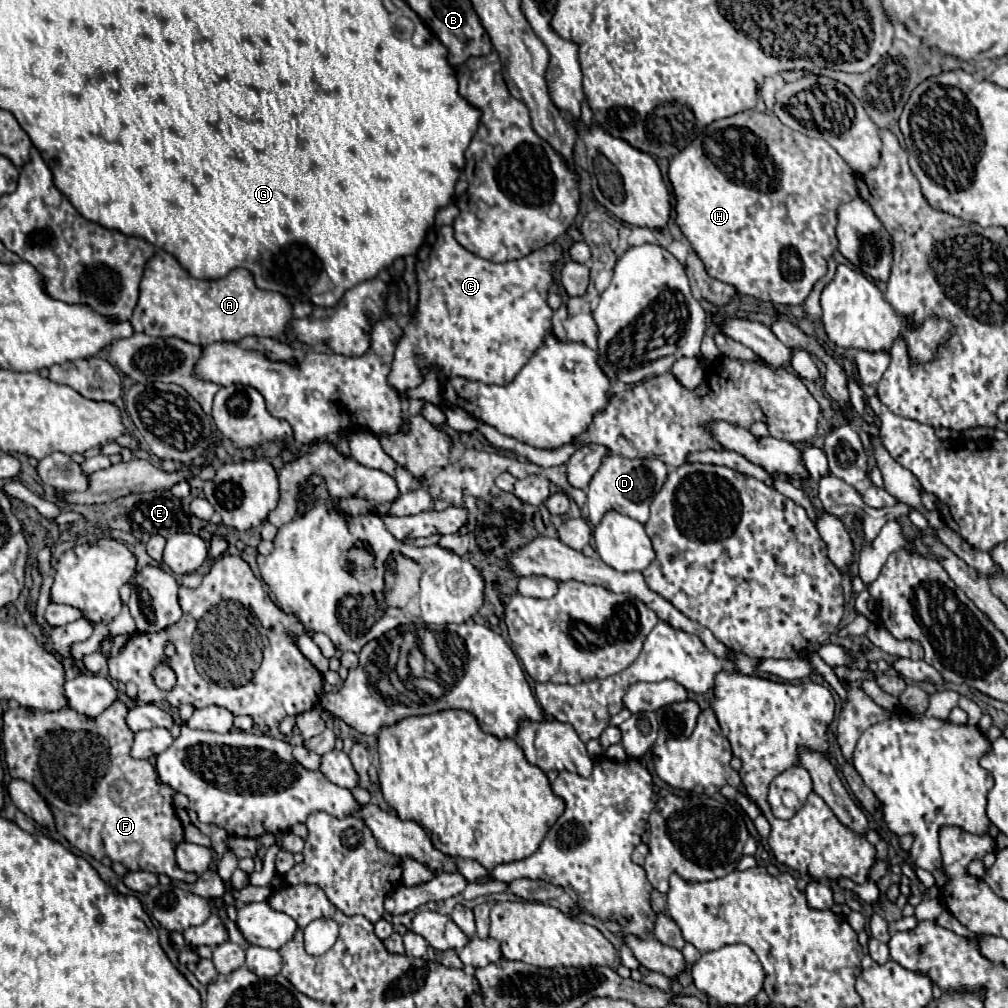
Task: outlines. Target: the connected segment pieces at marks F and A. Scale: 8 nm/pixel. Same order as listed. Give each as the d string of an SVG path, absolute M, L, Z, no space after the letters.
M119 700L113 704L113 708L107 708L95 718L81 716L73 708L63 708L57 712L37 712L23 706L9 708L1 718L1 746L5 750L9 774L11 778L21 778L35 786L35 790L45 798L57 830L81 852L95 858L97 848L103 856L125 864L133 872L147 870L193 884L197 874L181 870L175 862L175 848L183 838L183 826L173 808L173 796L177 792L157 778L157 772L149 760L135 760L129 756L135 734L125 722L127 710L129 708Z
M157 250L145 264L139 284L139 302L131 324L135 332L149 336L177 336L185 342L207 346L213 342L237 342L243 336L269 336L301 350L303 344L287 338L285 326L293 318L289 300L279 292L261 290L245 268L231 270L219 280L197 280L167 252Z

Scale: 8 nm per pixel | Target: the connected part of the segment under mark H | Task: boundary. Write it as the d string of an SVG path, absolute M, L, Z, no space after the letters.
M745 110L745 112L739 112L735 116L721 118L721 120L715 120L713 124L709 124L701 136L697 136L687 148L683 148L679 154L675 154L669 160L669 182L673 186L673 196L675 196L675 224L679 226L683 236L691 242L691 248L701 258L707 274L721 280L721 282L735 286L737 292L741 292L741 294L753 296L753 298L763 300L763 302L783 304L783 306L801 304L807 298L807 294L811 292L813 284L827 274L827 260L837 250L837 236L835 236L837 208L859 196L857 186L855 186L855 172L835 152L835 148L831 148L821 138L809 138L797 130L787 128L773 114L765 116L757 110Z

